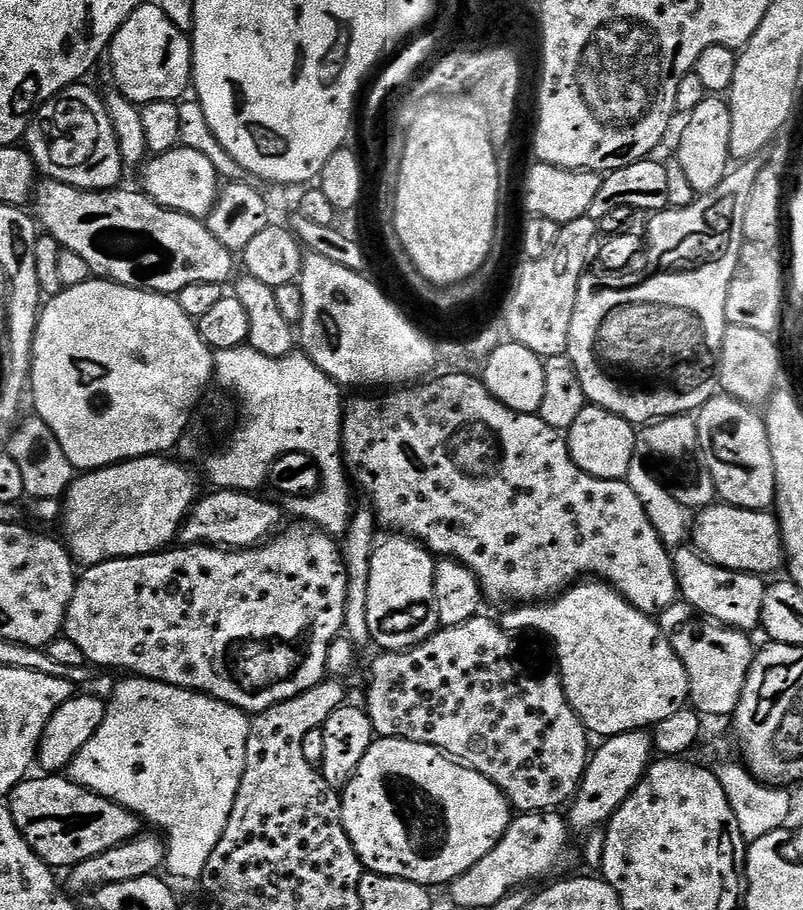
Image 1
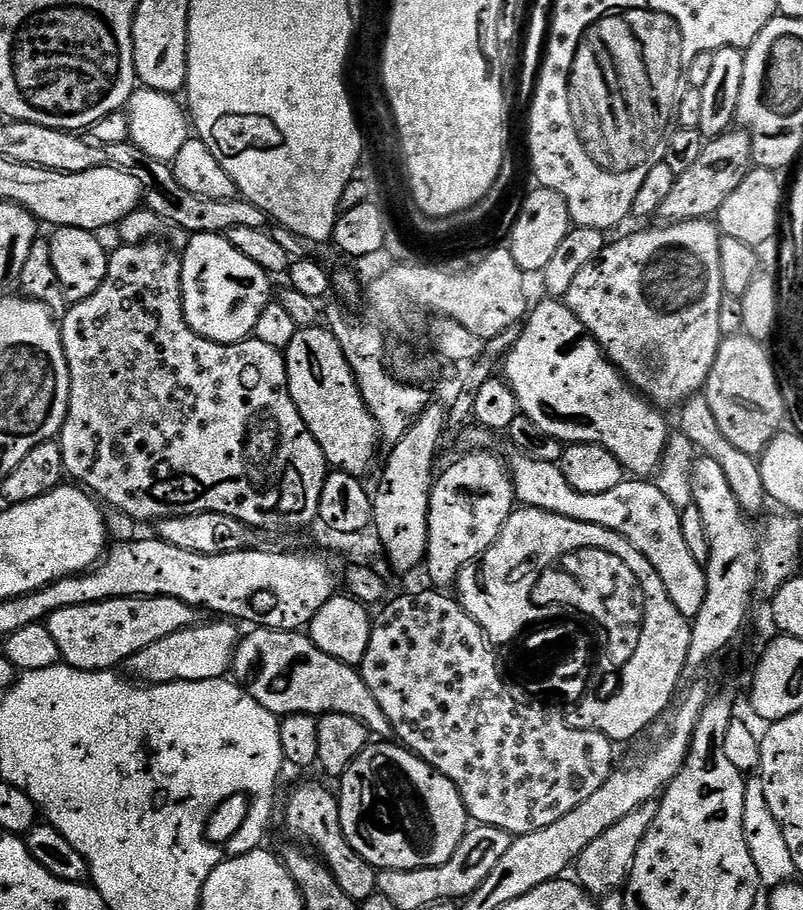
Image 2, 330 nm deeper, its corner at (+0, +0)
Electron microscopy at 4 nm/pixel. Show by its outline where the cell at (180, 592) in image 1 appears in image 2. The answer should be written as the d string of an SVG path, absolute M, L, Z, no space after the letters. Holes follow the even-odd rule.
M127 596L121 600L103 600L97 604L70 606L47 618L50 635L58 642L61 661L72 668L102 672L123 665L150 642L158 642L197 623L197 609L169 596Z

